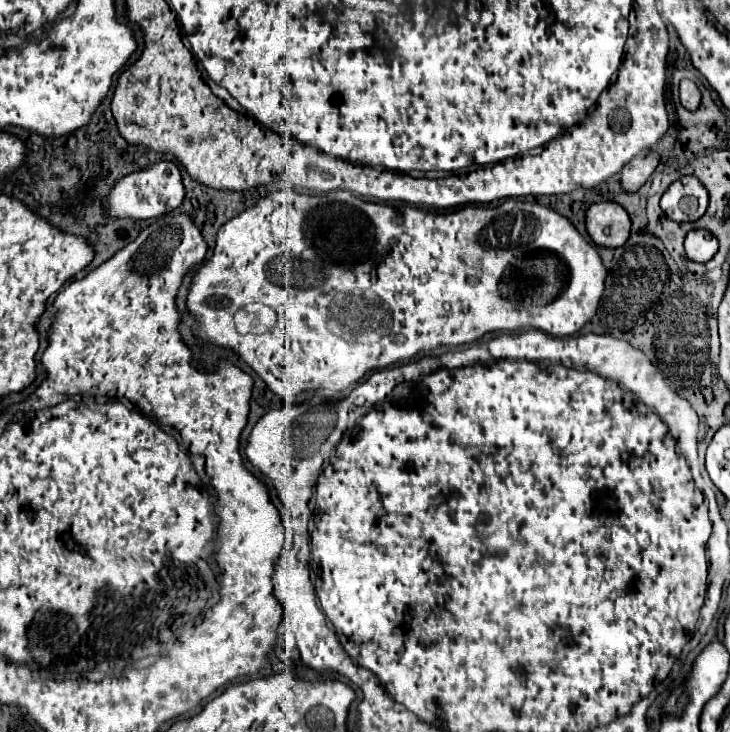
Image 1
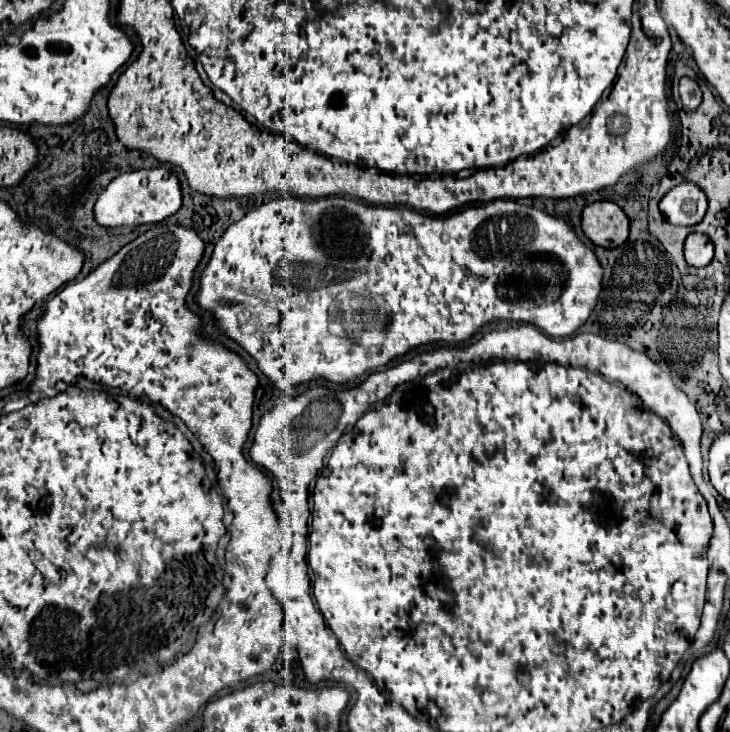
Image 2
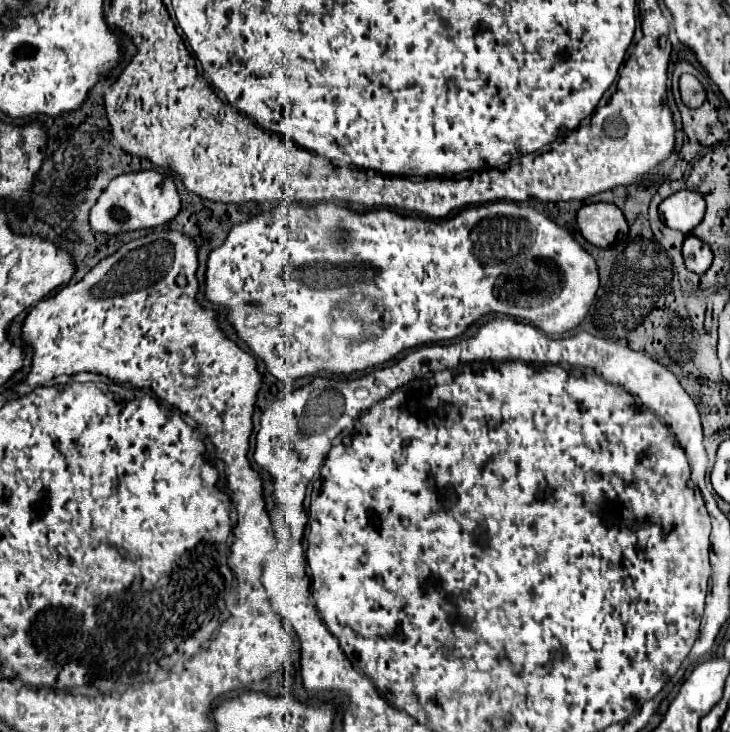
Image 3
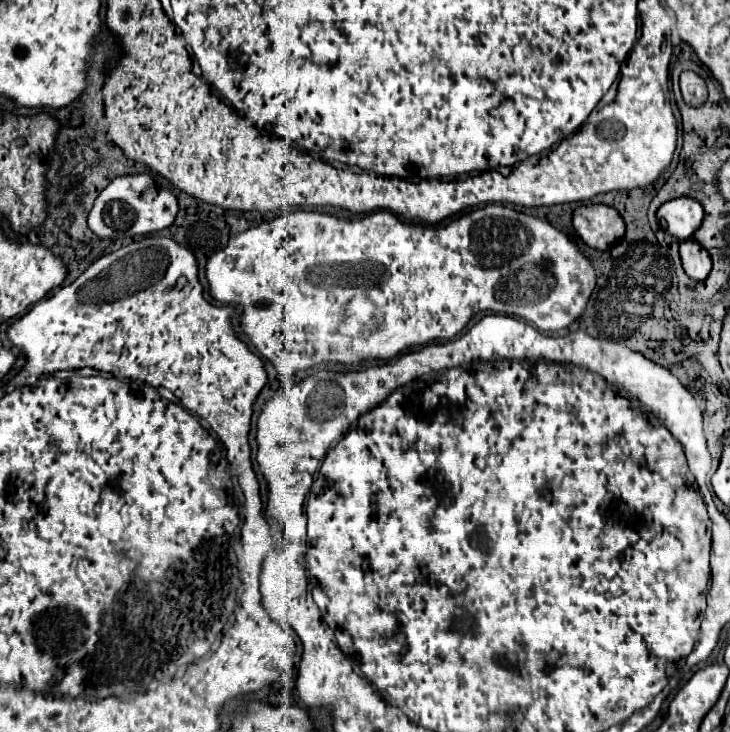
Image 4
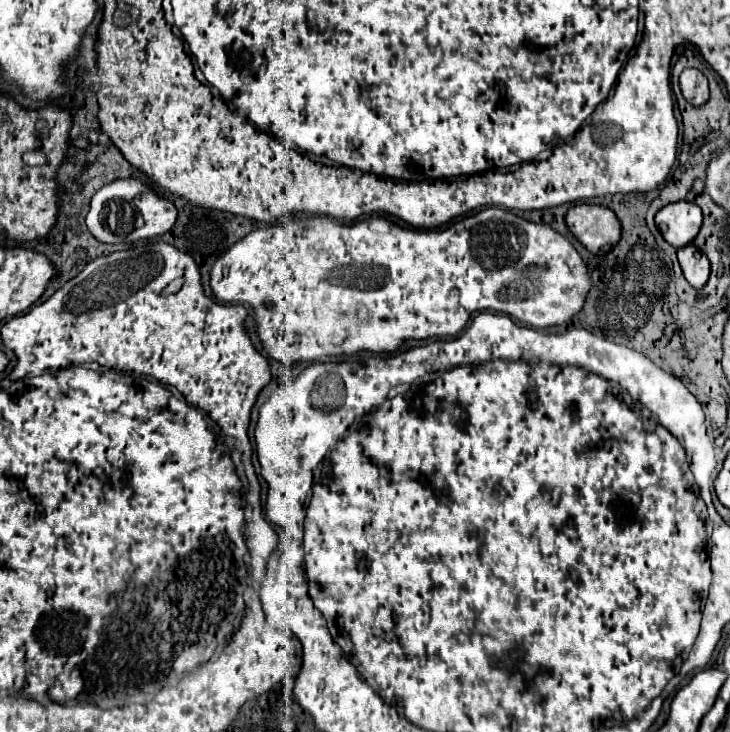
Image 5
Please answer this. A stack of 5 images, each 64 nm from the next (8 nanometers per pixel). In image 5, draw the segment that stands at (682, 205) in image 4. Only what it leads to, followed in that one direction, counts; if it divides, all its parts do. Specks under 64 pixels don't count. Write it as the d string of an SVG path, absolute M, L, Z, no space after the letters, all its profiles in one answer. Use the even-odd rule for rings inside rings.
M680 200L676 204L664 206L656 214L656 226L664 240L674 248L688 246L700 232L702 210L696 204Z

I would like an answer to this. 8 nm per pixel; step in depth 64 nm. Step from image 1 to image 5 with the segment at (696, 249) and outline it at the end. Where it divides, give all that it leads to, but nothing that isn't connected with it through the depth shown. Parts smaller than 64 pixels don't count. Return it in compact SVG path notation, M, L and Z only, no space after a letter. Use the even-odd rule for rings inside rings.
M688 244L678 250L678 262L682 266L684 278L692 288L702 288L708 282L710 262L694 244Z

